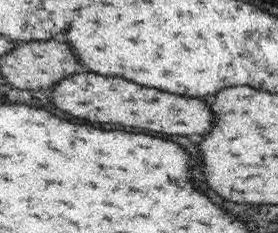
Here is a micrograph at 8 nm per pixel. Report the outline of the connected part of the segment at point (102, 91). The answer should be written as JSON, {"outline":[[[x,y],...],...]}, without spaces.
{"outline":[[[77,73],[77,75],[69,75],[69,77],[61,79],[51,91],[51,103],[57,109],[61,109],[73,117],[79,117],[79,119],[97,121],[97,123],[119,123],[119,125],[147,129],[147,131],[155,131],[155,133],[159,133],[163,127],[165,135],[203,135],[213,125],[211,109],[199,99],[181,97],[181,95],[159,91],[159,89],[145,89],[141,85],[129,83],[129,81],[119,79],[119,77],[101,77],[95,73]]]}

